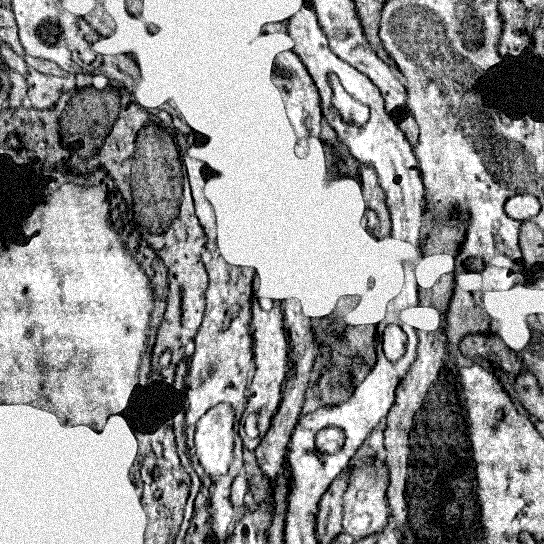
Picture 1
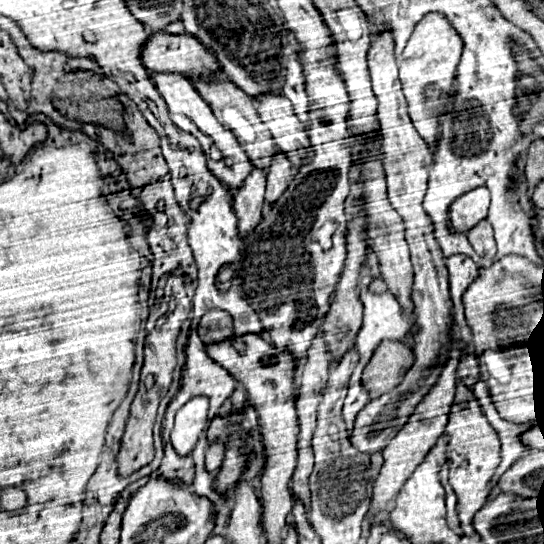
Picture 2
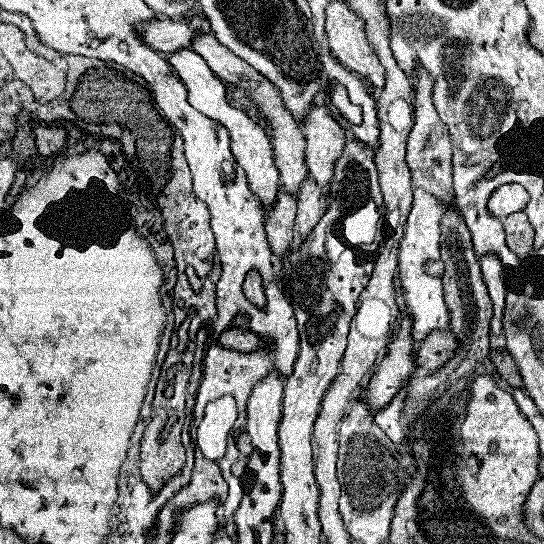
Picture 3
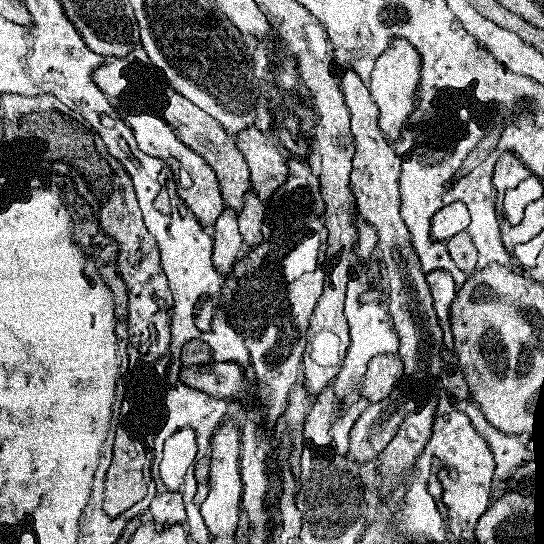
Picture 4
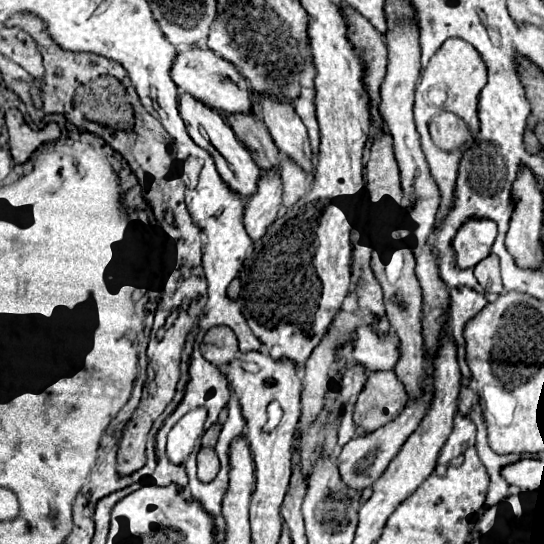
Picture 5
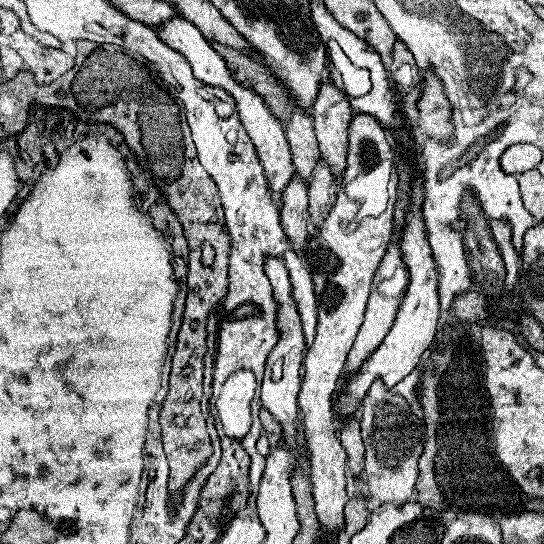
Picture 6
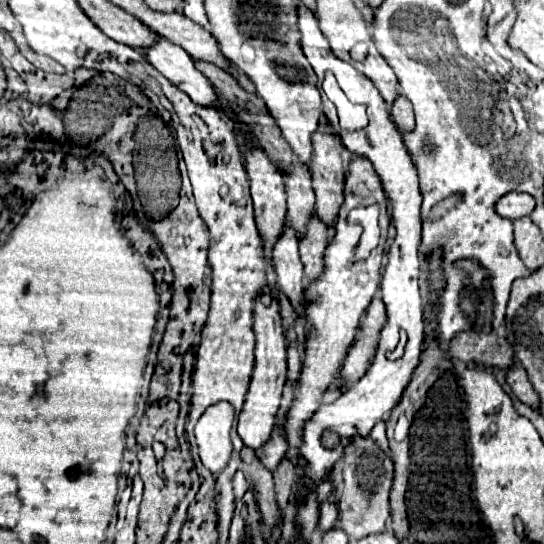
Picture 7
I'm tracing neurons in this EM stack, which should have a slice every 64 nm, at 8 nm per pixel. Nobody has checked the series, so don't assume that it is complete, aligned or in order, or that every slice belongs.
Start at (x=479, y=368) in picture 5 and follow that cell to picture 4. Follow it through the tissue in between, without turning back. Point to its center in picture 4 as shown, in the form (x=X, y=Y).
(x=519, y=334)

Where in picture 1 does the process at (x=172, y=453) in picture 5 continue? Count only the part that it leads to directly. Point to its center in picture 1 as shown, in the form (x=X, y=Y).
(x=214, y=432)

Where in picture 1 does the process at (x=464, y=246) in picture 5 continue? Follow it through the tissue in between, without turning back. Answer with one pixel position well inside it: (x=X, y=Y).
(x=521, y=207)

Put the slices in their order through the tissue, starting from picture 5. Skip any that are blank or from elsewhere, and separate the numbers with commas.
5, 2, 4, 3, 6, 7, 1

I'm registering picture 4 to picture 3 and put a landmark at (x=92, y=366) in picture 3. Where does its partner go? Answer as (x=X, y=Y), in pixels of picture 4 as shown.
(x=48, y=410)

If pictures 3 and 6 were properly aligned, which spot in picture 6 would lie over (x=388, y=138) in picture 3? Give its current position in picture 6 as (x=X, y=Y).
(x=394, y=101)

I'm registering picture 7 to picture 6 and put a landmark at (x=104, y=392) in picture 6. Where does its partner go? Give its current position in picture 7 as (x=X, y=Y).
(x=83, y=413)

